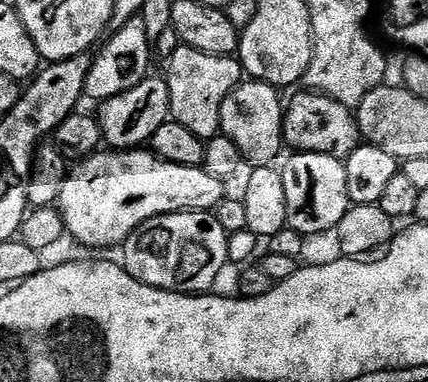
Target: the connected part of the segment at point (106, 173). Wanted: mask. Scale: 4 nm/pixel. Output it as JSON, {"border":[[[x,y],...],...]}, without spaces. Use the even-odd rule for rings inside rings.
{"border":[[[144,148],[120,151],[97,151],[92,156],[76,162],[66,172],[65,182],[59,191],[56,208],[60,210],[65,232],[89,249],[109,249],[112,245],[124,246],[125,240],[139,226],[168,213],[203,213],[216,210],[220,201],[226,200],[226,182],[207,175],[201,165],[180,165],[164,161],[152,151]]]}

